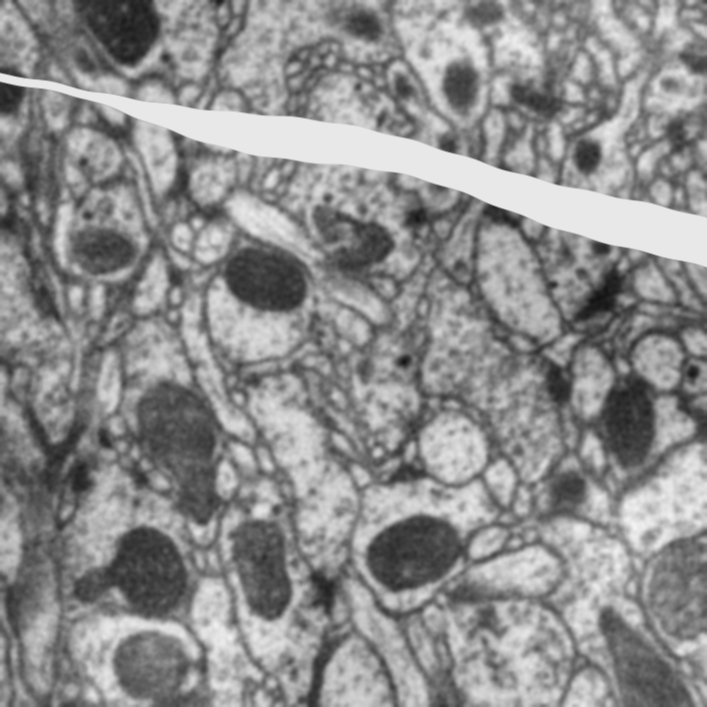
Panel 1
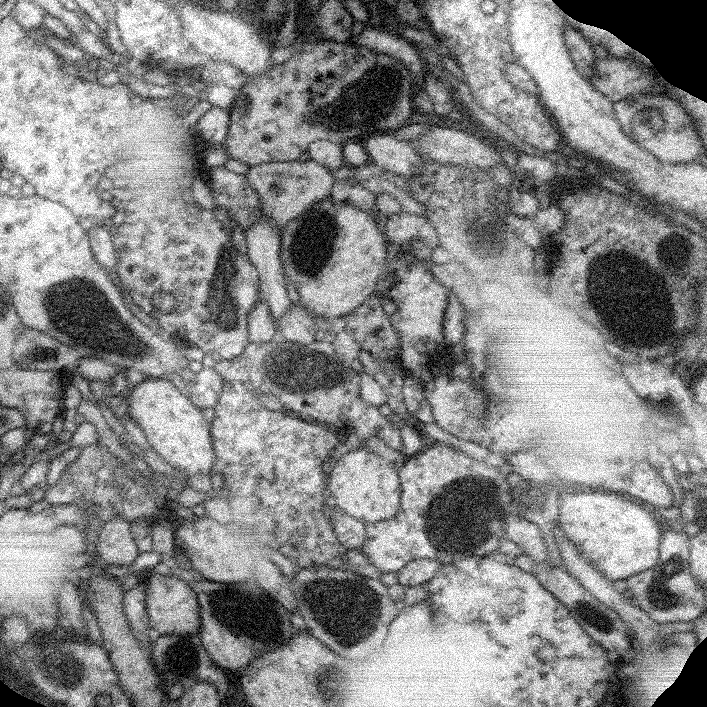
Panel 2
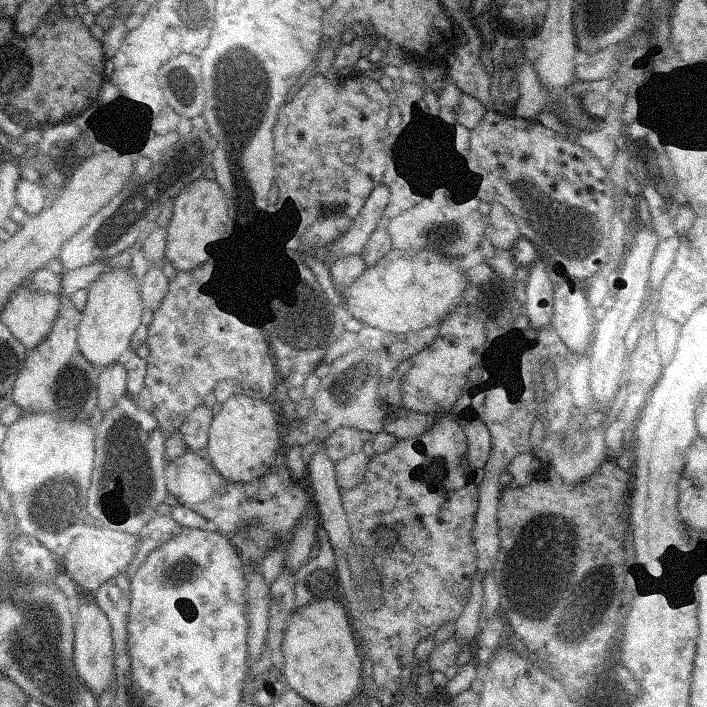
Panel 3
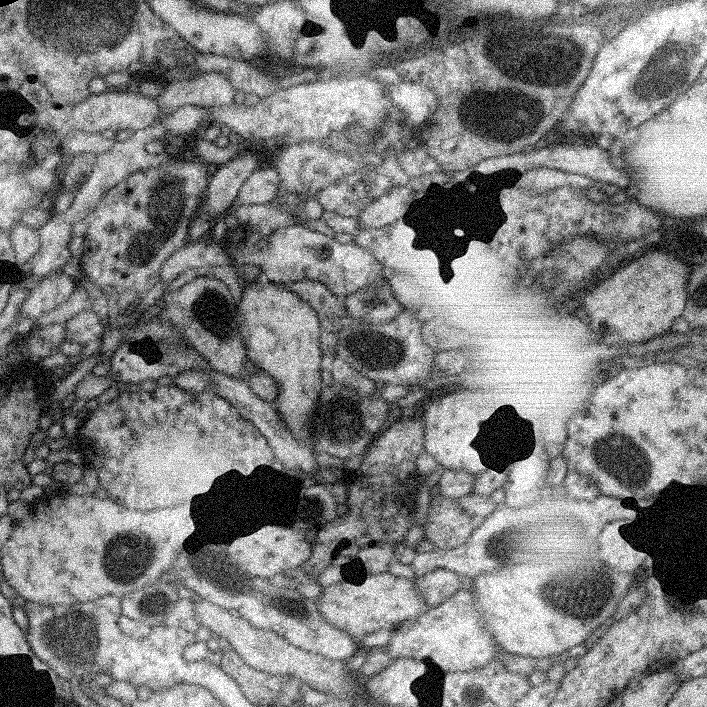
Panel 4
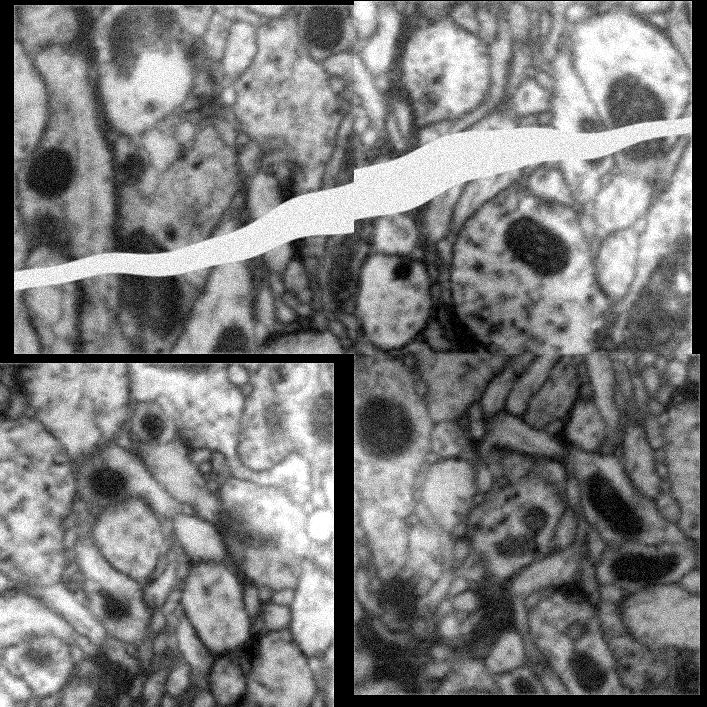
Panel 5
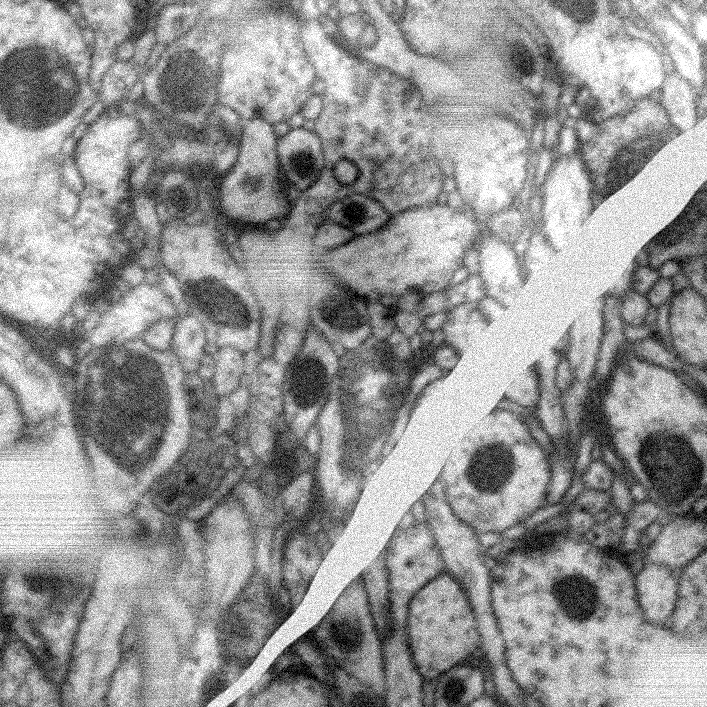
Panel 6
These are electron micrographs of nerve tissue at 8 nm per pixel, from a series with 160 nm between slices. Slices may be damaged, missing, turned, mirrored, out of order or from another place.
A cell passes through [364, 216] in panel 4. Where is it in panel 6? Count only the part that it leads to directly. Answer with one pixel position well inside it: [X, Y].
[228, 373]

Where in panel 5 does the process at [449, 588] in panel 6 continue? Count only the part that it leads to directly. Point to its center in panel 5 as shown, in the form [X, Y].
[394, 306]

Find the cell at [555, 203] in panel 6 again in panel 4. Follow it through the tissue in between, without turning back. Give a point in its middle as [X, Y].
[377, 601]

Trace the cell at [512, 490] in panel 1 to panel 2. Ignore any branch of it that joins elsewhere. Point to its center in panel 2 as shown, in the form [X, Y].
[350, 533]

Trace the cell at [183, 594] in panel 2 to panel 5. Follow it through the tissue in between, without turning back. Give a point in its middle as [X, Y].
[316, 611]

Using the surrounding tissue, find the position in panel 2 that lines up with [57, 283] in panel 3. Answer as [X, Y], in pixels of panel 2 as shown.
[138, 569]

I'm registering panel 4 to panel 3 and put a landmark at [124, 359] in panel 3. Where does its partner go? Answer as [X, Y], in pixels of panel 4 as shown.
[431, 568]

